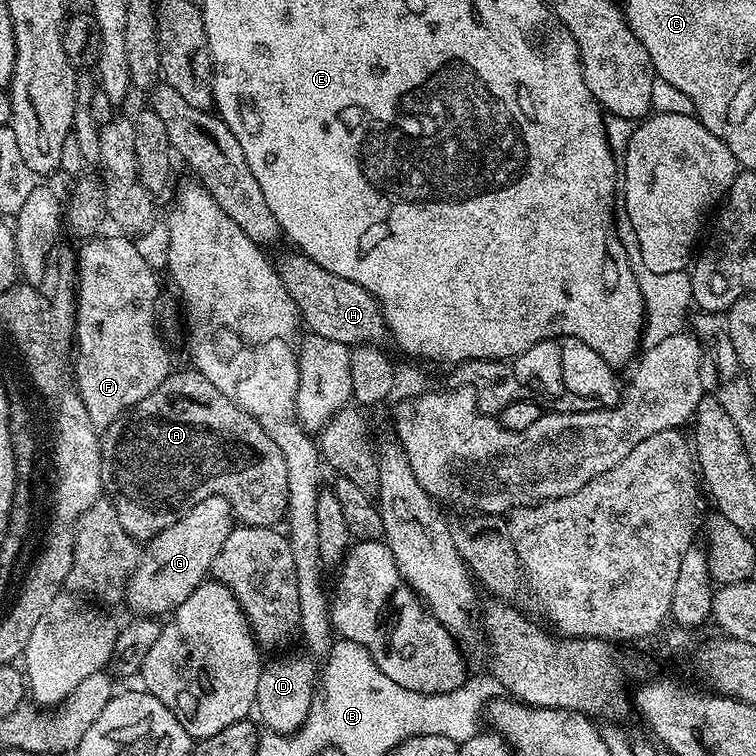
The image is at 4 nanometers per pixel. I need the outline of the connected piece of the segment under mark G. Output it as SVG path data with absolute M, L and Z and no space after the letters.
M224 496L202 498L174 526L166 526L157 536L147 541L138 566L128 580L126 604L140 618L164 618L176 611L198 585L209 579L214 558L230 538L234 517L230 502Z

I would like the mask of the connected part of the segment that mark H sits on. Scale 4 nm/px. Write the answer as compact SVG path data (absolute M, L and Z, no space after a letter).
M292 250L289 256L278 260L278 271L282 286L294 298L300 311L303 327L313 336L330 338L333 342L342 342L349 346L380 344L389 335L388 325L384 323L384 309L358 282L338 278L322 266L318 266L310 257Z

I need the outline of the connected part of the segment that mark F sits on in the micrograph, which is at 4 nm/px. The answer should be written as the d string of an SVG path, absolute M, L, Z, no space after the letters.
M95 237L78 252L78 287L76 288L76 384L74 390L86 406L86 414L97 429L103 430L122 413L134 407L146 394L154 394L169 379L172 356L156 333L156 303L160 300L160 284L156 272L140 253L139 243L126 237Z

